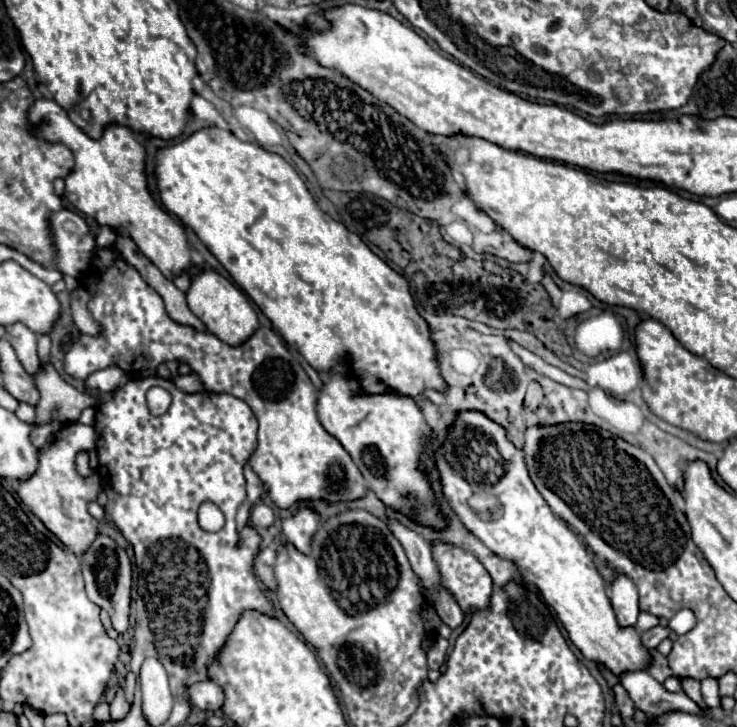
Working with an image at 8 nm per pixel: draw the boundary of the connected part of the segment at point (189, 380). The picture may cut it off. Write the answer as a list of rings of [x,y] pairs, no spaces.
[[[196,373],[192,375],[178,375],[174,377],[174,385],[184,391],[184,393],[198,393],[198,391],[204,391],[204,385],[200,381],[200,377]]]

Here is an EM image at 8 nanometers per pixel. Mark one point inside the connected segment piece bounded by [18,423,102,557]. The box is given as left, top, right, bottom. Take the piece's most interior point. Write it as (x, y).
(54, 492)

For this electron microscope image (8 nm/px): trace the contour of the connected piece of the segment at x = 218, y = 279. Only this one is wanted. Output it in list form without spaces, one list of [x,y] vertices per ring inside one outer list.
[[[204,269],[192,277],[190,289],[186,293],[186,301],[192,313],[206,325],[206,329],[228,345],[244,343],[258,327],[258,317],[248,297],[238,287],[234,287],[226,277],[214,273],[212,269]]]

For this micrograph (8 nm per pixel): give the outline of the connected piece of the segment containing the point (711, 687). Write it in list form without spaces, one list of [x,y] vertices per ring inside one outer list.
[[[708,677],[702,681],[702,699],[708,707],[720,707],[720,695],[718,695],[718,681]]]

